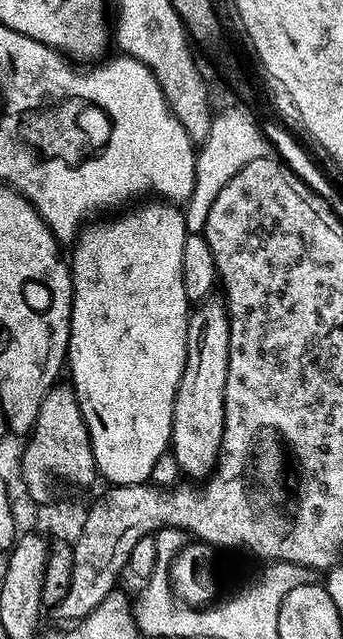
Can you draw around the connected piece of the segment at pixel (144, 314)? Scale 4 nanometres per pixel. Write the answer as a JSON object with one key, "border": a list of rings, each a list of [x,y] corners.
{"border":[[[164,200],[141,205],[145,204],[130,214],[118,213],[114,222],[86,225],[71,246],[73,311],[67,374],[73,377],[73,392],[89,429],[98,475],[114,486],[146,485],[155,460],[170,449],[175,392],[187,356],[191,303],[187,292],[183,292],[185,216],[176,205]]]}

